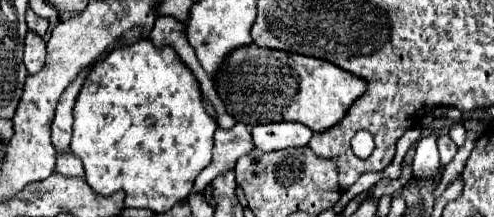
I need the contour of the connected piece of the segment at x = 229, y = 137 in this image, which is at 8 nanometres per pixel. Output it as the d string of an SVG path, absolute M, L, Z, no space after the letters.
M237 122L233 128L223 130L217 128L215 132L215 148L213 148L213 160L211 164L195 178L193 190L203 190L213 178L227 174L235 168L237 158L249 154L253 150L253 140L251 132L245 124Z

